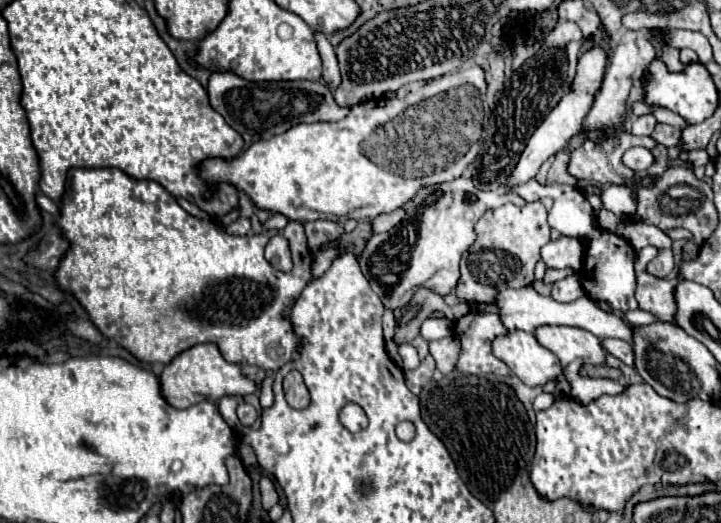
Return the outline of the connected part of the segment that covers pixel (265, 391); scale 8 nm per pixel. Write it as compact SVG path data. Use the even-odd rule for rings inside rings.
M267 376L265 382L263 382L263 386L261 386L261 408L269 408L275 402L273 392L271 392L271 384L273 384L273 378Z

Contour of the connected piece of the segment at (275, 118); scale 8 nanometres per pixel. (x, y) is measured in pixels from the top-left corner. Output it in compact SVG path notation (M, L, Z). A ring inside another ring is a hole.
M211 72L209 76L211 106L239 134L251 136L251 142L287 132L301 122L337 122L349 114L349 108L339 108L331 90L323 82L247 82L235 72Z

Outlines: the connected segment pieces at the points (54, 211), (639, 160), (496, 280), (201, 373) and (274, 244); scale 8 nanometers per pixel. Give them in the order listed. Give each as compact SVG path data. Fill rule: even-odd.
M39 192L39 194L37 194L35 199L36 199L37 205L41 210L46 211L55 216L59 215L60 213L59 206L47 196Z
M633 146L623 154L623 164L631 170L637 170L637 172L647 170L653 164L653 160L655 160L653 154L647 148L641 148L641 146Z
M507 202L487 210L475 224L477 240L461 260L461 280L457 296L469 304L495 304L495 294L503 288L521 288L533 284L533 268L541 260L541 246L551 240L547 210L541 202L517 206Z
M197 344L181 352L161 374L161 388L167 402L175 408L189 408L205 398L217 402L223 396L247 396L257 390L257 384L241 372L239 364L227 362L215 344Z
M280 234L268 242L264 256L277 270L288 272L293 267L288 241Z

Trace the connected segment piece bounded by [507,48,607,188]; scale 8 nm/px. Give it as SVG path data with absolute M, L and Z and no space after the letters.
M591 48L587 50L577 64L577 74L575 74L575 82L573 82L573 90L565 92L561 102L551 110L551 114L543 120L543 124L533 132L533 136L529 138L525 150L519 156L519 162L515 166L515 170L511 172L511 176L507 178L507 188L525 184L527 180L535 178L535 174L539 172L541 164L555 156L561 148L567 146L567 142L571 140L571 136L575 136L581 130L581 124L593 104L593 96L597 94L597 90L601 88L603 82L603 74L605 74L605 66L607 66L607 50L605 48Z

